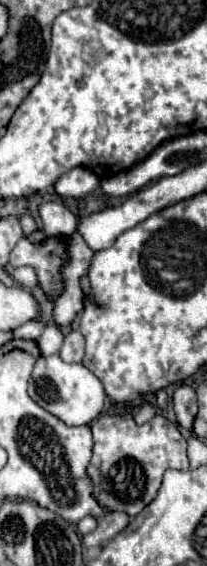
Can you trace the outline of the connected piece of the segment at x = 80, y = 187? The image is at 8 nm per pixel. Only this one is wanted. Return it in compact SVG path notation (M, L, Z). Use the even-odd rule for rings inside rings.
M76 166L72 170L68 170L66 174L62 174L56 184L54 184L54 190L62 196L62 198L76 198L80 204L78 208L84 210L84 198L94 190L98 188L98 178L88 170L88 168L82 168L82 166Z

